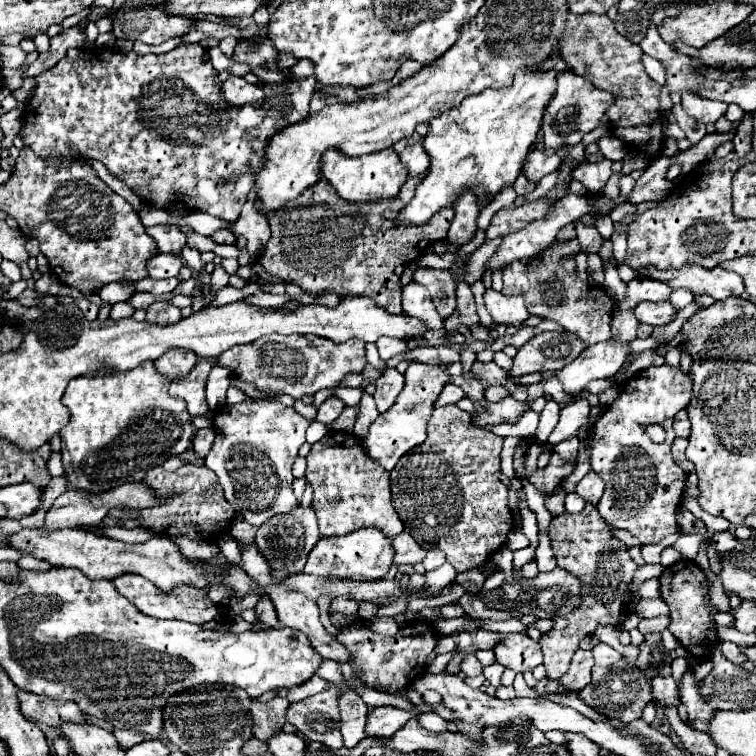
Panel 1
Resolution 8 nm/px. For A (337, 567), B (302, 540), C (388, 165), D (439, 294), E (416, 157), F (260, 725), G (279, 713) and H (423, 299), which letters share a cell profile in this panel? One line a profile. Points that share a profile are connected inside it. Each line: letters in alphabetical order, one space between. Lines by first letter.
A
B
C
D
E
F G
H

